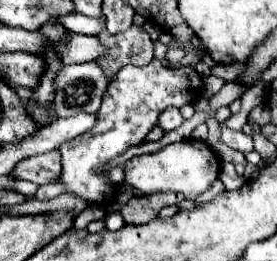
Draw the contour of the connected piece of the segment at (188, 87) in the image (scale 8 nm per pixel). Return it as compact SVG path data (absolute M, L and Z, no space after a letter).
M153 59L145 67L123 67L123 71L115 75L103 95L97 125L91 131L79 135L79 139L67 141L59 147L63 157L59 183L63 185L63 191L93 205L111 203L117 185L109 181L107 163L123 155L129 147L143 143L147 133L155 127L161 111L167 107L183 107L185 103L193 103L201 95L201 89L203 81L193 67L169 69L159 59Z

